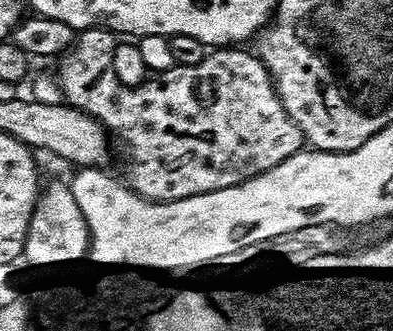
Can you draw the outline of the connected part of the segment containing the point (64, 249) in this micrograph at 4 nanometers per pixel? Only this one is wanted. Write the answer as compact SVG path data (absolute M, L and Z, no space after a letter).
M66 181L51 182L42 187L39 201L29 220L29 228L23 245L23 258L31 266L67 266L70 262L79 262L88 257L91 244L91 229L87 226L85 216L81 216L81 208L77 208L77 200L73 200L73 192Z

